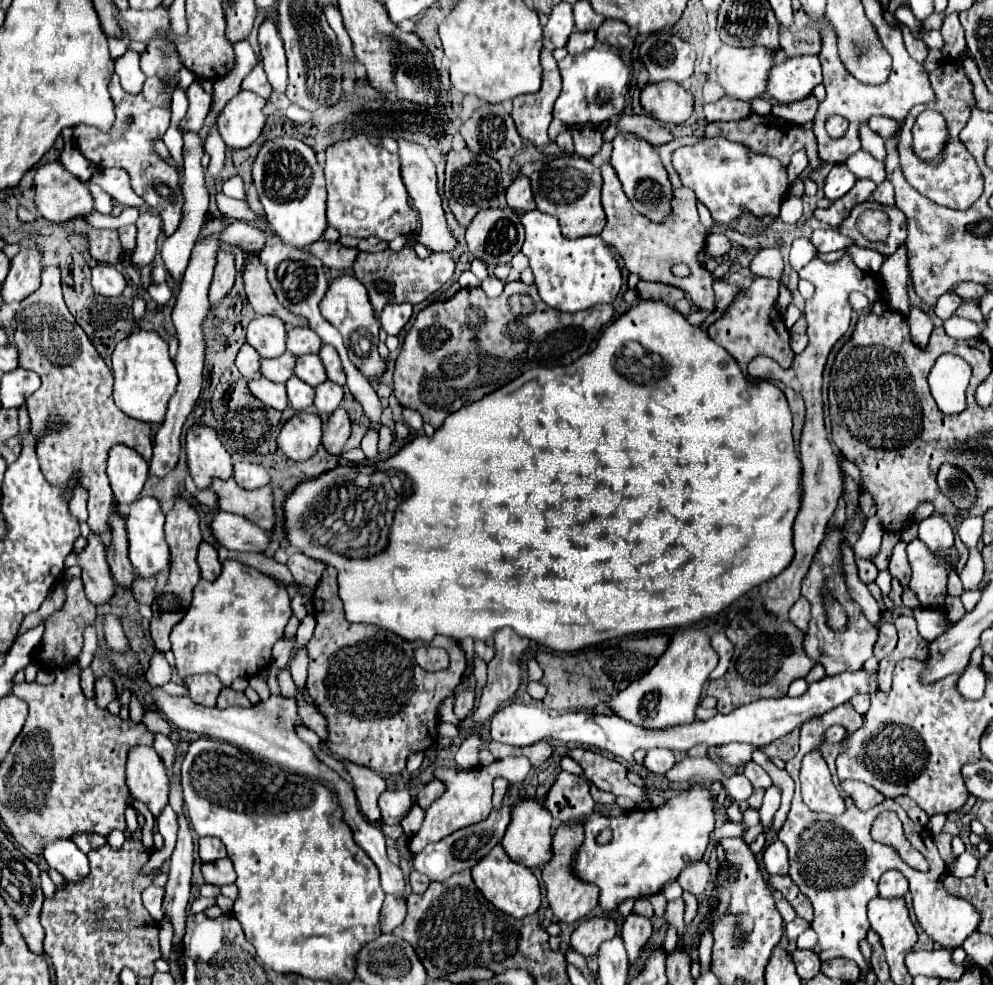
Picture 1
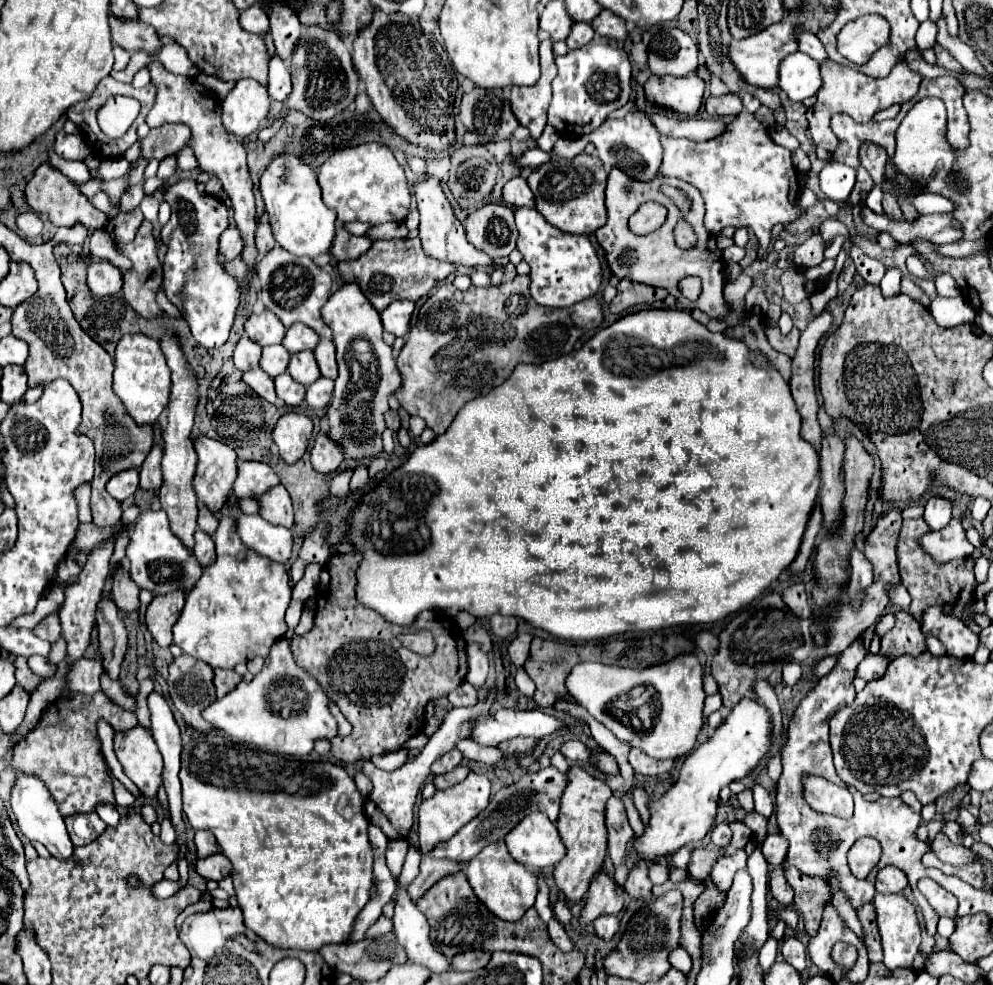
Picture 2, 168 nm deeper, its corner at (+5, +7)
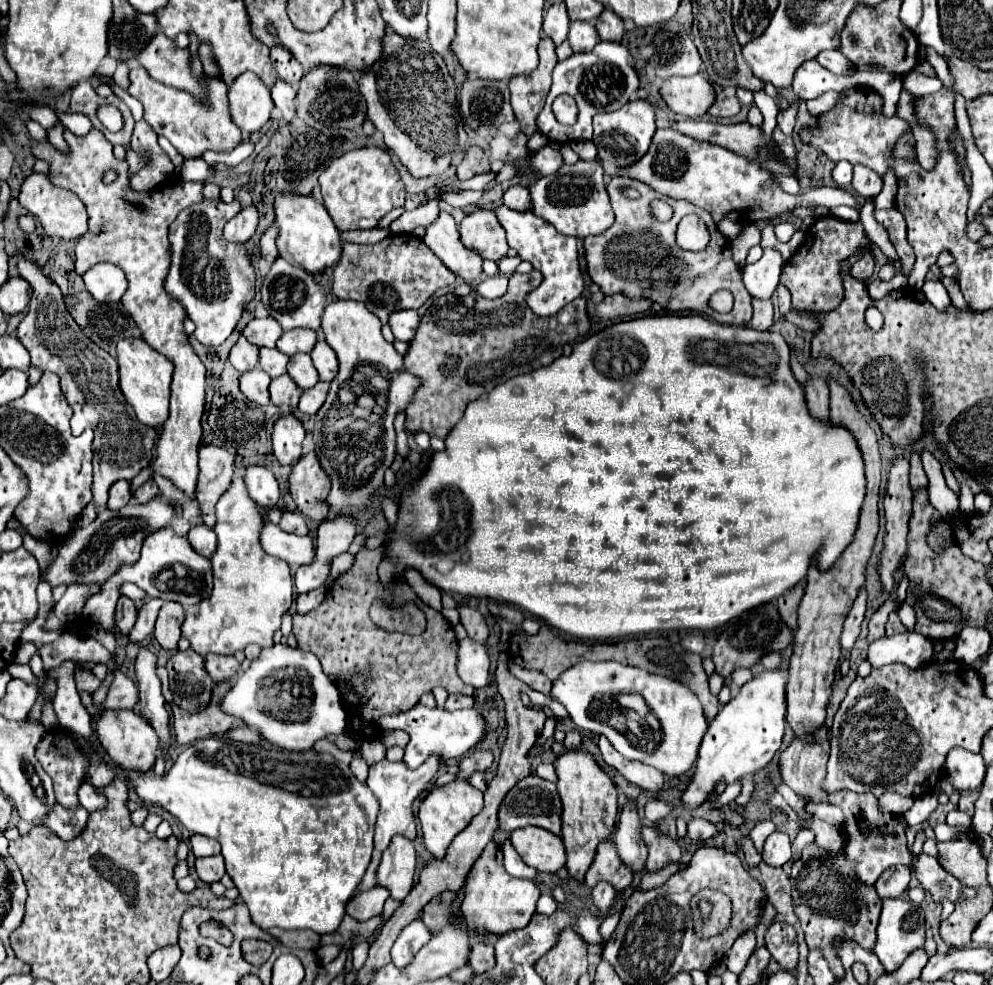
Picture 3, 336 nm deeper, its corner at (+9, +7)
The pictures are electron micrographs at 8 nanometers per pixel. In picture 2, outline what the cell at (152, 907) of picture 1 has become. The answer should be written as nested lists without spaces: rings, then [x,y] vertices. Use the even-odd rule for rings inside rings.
[[[161,880],[161,882],[157,882],[155,886],[153,886],[153,896],[155,898],[169,898],[169,896],[173,896],[173,894],[177,894],[179,890],[181,890],[183,886],[179,884],[179,882],[169,882],[169,880]]]

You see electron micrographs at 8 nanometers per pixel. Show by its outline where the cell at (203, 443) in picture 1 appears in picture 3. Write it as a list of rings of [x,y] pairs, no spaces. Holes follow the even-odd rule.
[[[205,444],[199,448],[199,480],[197,480],[197,500],[201,504],[205,526],[215,524],[215,504],[227,492],[233,480],[235,456],[225,448]]]

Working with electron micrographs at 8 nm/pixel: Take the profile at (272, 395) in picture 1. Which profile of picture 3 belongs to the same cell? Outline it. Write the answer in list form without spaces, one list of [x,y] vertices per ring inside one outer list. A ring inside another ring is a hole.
[[[261,368],[249,370],[245,374],[241,374],[239,378],[239,386],[243,390],[243,394],[255,402],[255,404],[269,404],[269,374],[265,374]]]

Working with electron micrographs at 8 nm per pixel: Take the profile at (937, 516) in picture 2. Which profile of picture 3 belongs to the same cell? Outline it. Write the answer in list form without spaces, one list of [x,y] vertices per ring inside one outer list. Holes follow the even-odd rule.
[[[929,452],[921,454],[921,462],[923,462],[923,470],[929,478],[929,484],[927,484],[929,486],[929,490],[927,490],[929,504],[933,504],[933,508],[937,508],[937,512],[943,516],[943,520],[951,520],[959,512],[959,500],[945,484],[941,464]]]

